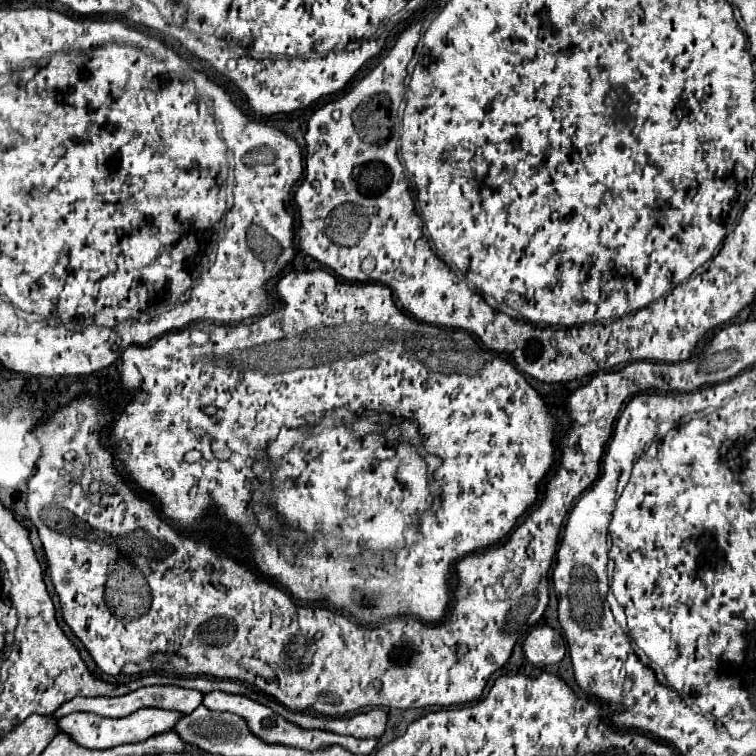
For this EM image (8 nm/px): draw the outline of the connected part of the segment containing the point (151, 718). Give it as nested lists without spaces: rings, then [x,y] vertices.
[[[148,707],[148,709],[138,709],[138,713],[130,713],[128,717],[120,719],[104,719],[94,713],[84,713],[84,711],[74,711],[58,721],[60,731],[68,733],[78,745],[84,745],[88,749],[110,749],[116,745],[124,743],[138,743],[144,741],[156,733],[164,733],[168,729],[174,729],[174,725],[184,717],[180,711],[168,711],[168,709],[158,709],[158,707]]]

